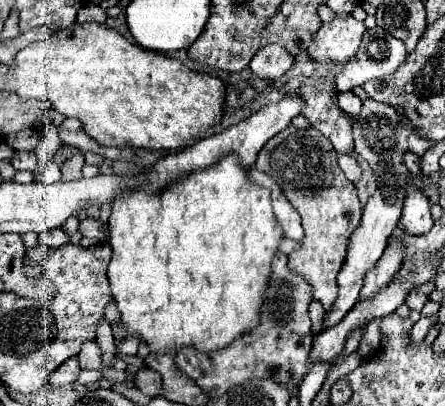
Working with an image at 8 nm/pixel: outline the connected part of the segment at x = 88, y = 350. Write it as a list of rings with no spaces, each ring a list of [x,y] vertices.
[[[96,342],[82,344],[82,350],[80,350],[80,354],[76,358],[78,358],[80,368],[92,368],[92,370],[102,370],[102,372],[108,370],[100,360],[100,348],[98,348]]]

